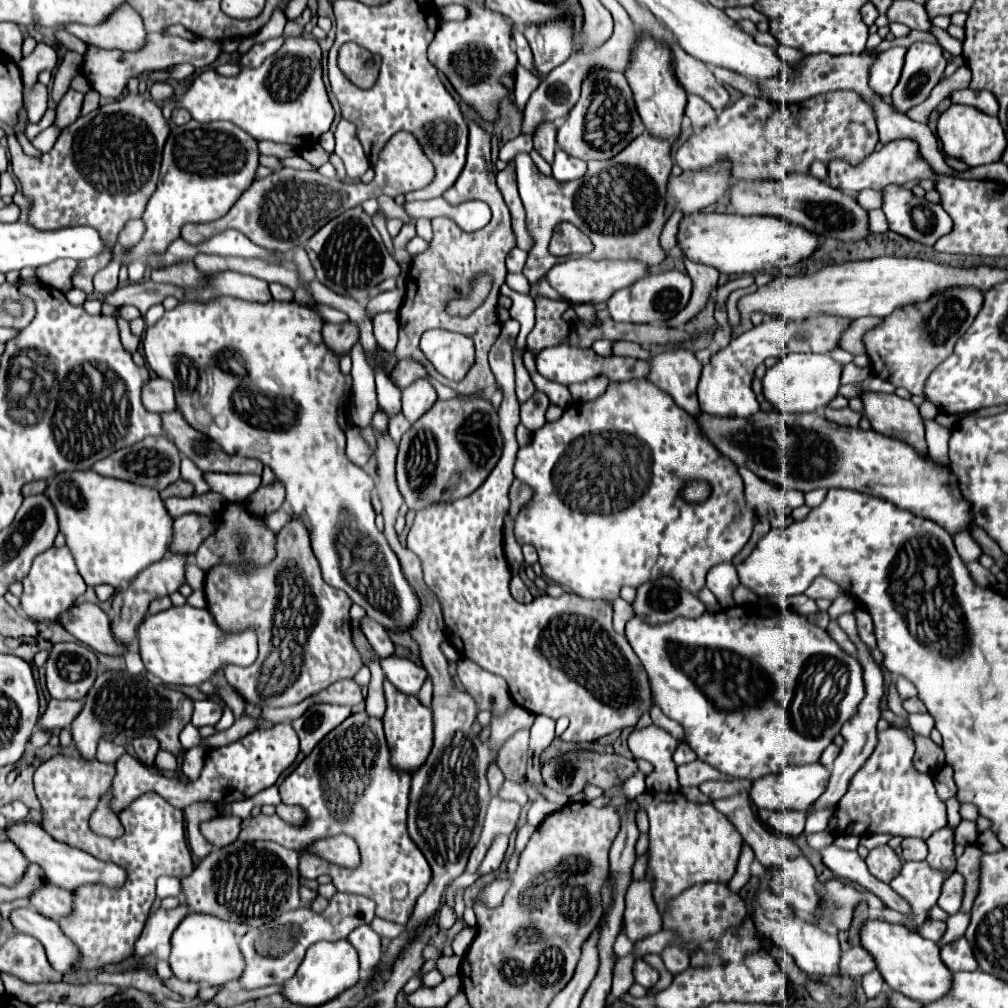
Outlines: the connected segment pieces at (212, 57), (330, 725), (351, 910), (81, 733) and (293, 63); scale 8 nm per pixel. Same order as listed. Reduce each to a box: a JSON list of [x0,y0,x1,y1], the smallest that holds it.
[[82,34,222,98],[292,702,352,754],[238,892,376,990],[70,670,192,758],[162,36,334,150]]

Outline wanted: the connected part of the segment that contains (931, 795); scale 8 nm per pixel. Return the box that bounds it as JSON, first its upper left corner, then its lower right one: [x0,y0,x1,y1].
[830,726,946,838]

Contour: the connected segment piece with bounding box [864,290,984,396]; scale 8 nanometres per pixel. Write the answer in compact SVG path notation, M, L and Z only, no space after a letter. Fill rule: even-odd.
M948 290L948 294L942 294L940 298L932 298L932 302L924 306L912 306L904 310L904 314L892 314L892 318L884 318L882 326L866 332L864 336L864 344L866 344L870 362L872 362L874 376L894 384L896 388L902 386L910 394L924 396L928 376L952 354L956 340L970 328L982 304L984 304L984 296L980 294L980 290Z

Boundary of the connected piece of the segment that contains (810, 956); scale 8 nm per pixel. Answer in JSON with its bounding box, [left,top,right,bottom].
[752,888,842,978]

